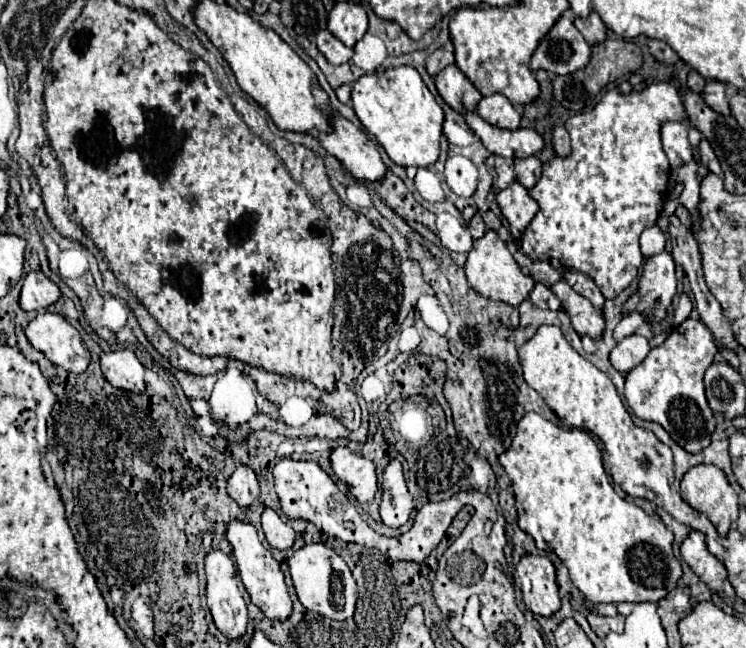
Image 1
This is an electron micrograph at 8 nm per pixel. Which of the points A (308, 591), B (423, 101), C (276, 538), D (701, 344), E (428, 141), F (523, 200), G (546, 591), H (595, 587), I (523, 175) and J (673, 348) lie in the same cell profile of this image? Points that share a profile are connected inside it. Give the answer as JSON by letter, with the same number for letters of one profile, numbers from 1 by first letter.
{"A":1,"B":2,"C":3,"D":4,"E":2,"F":5,"G":6,"H":7,"I":8,"J":4}

